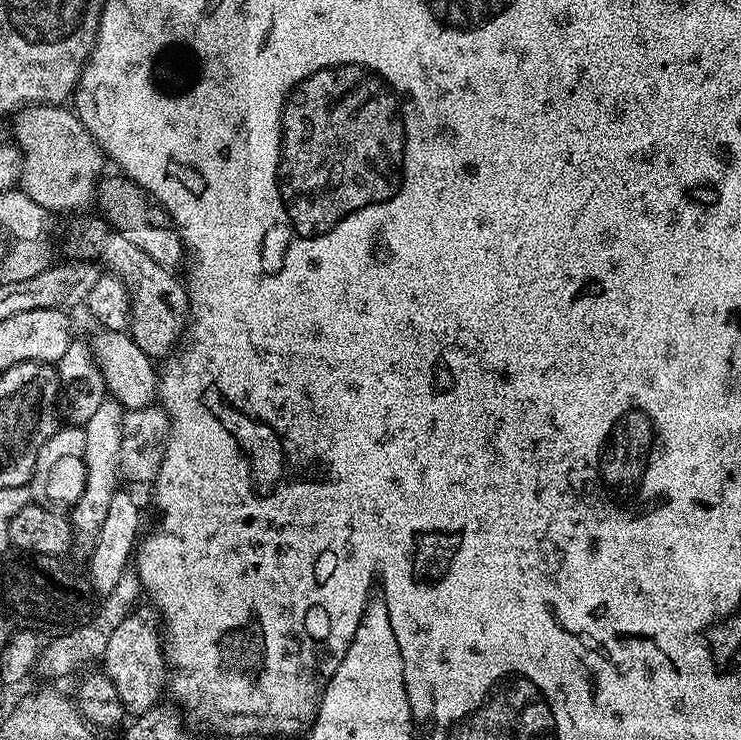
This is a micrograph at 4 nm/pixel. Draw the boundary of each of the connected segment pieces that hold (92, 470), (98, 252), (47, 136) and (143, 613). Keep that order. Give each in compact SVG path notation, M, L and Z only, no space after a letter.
M106 398L98 411L82 426L86 434L86 486L82 490L82 498L70 508L70 523L77 537L95 537L100 524L105 521L113 492L121 483L120 456L123 454L123 418L125 409L121 408L115 398Z
M102 218L95 219L84 220L77 226L76 233L68 240L71 255L78 260L93 261L123 280L132 303L130 335L147 356L167 358L173 355L189 321L187 287L181 281L179 284L169 269L158 266L158 262L154 262L150 254L142 254L138 246L133 246L128 239L122 238L122 234L114 231Z
M34 104L20 109L14 116L14 144L22 157L19 191L34 198L50 214L93 207L106 157L71 107Z
M137 607L126 618L122 618L107 643L102 659L102 670L114 682L114 690L118 690L118 698L122 698L129 713L143 714L157 707L170 676L170 668L166 663L166 644L162 639L162 621L151 607L148 608Z

